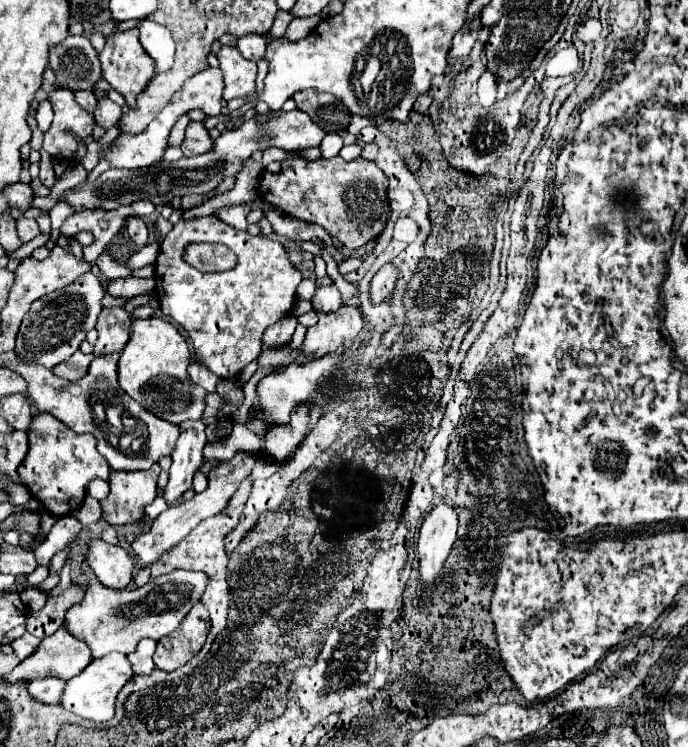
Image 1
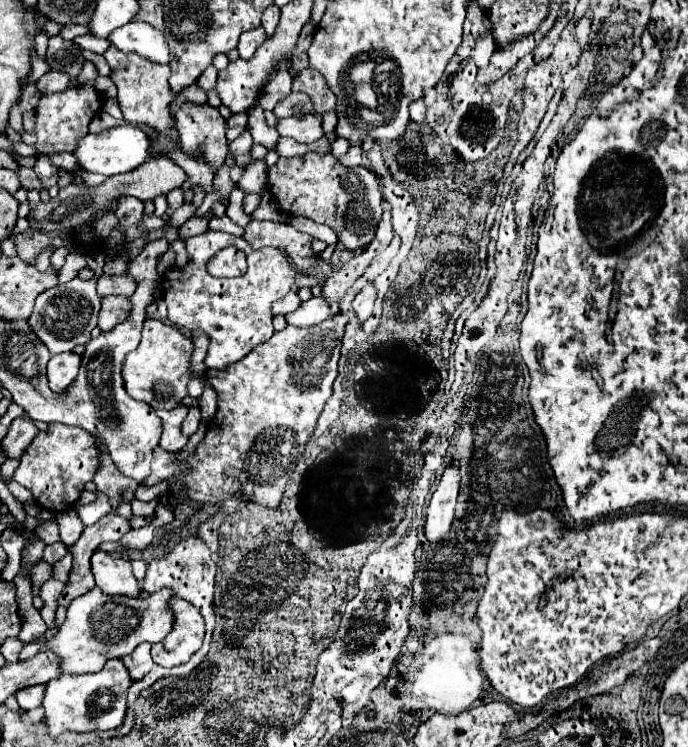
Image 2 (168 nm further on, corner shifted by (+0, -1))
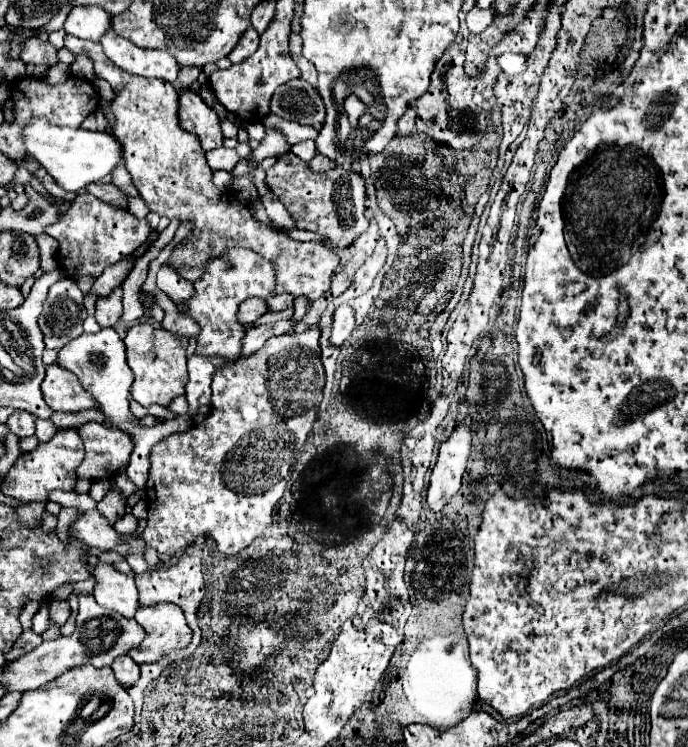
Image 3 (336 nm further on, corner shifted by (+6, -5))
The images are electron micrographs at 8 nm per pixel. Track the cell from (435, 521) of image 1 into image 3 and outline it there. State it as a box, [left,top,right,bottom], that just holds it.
[427,422,471,510]

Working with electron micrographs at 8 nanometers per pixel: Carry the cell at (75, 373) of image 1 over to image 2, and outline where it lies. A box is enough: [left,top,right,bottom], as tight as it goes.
[47,352,81,392]

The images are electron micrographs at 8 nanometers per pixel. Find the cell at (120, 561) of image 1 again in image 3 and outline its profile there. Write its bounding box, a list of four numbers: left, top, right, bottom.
[95,564,139,618]

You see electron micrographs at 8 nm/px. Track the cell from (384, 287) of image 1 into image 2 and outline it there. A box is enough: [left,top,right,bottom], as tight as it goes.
[353,284,377,322]

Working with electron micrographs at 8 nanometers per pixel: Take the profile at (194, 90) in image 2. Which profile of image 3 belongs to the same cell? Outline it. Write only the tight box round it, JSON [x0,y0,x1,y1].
[175,68,201,90]

